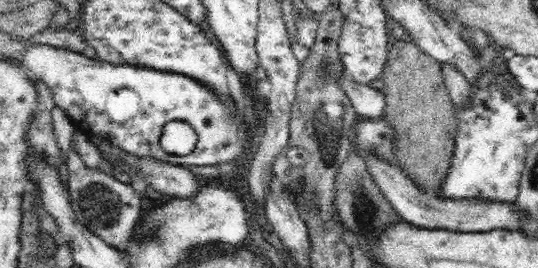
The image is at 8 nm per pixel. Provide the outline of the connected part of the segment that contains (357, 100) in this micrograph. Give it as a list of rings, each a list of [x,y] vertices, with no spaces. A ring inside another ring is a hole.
[[[345,73],[340,74],[337,83],[351,100],[357,115],[368,119],[383,115],[386,103],[382,92],[372,89],[369,84],[366,85],[349,78]]]

